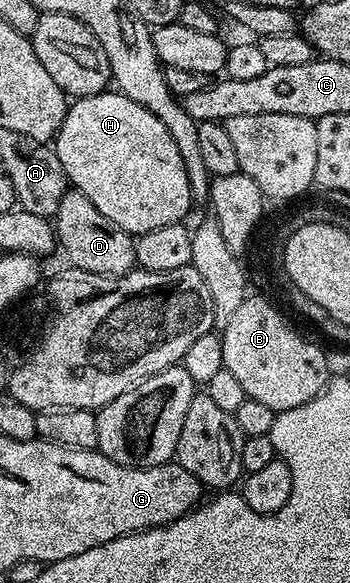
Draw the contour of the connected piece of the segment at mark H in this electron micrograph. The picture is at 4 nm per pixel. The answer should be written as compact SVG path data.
M115 89L100 95L76 98L53 140L68 184L85 193L113 225L132 237L161 229L161 225L184 222L193 210L185 161L177 153L177 141L149 109L137 105Z

